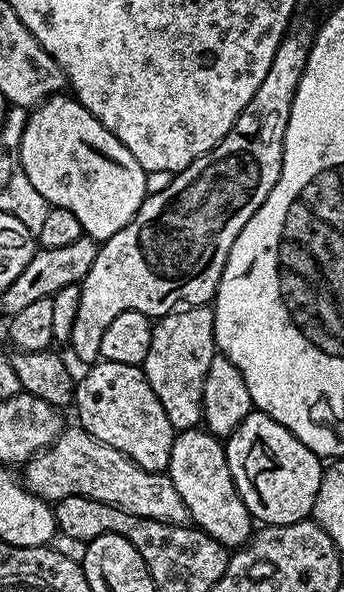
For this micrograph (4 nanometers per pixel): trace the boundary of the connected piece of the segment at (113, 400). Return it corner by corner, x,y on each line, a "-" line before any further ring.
100,359
89,369
92,370
84,378
76,381
74,410
80,416
79,428
94,435
94,439
114,447
114,451
122,451
122,455
129,457
138,467
155,473
165,472
170,463
170,451
177,430
172,428
170,419
166,419
166,411
162,403
158,403
158,395
154,395
154,387
150,387
143,368
130,363
110,363

